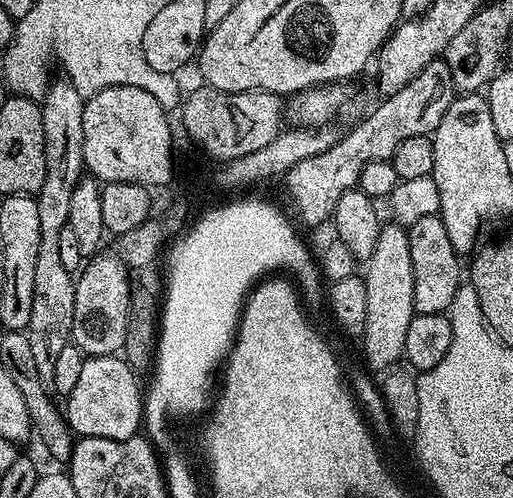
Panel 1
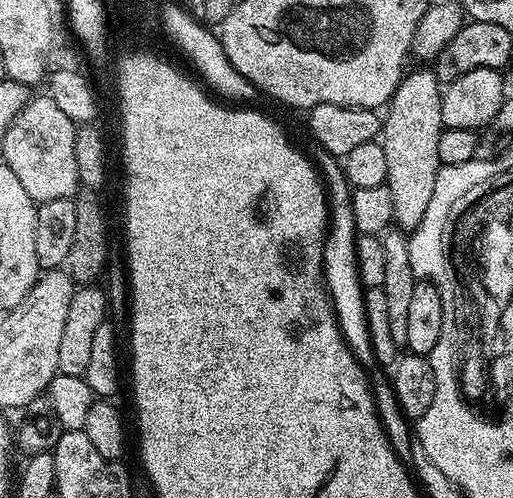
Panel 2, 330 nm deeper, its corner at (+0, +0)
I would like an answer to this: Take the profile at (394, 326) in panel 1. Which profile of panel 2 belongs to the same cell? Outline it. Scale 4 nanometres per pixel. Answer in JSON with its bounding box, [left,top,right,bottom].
[382,66,445,234]

